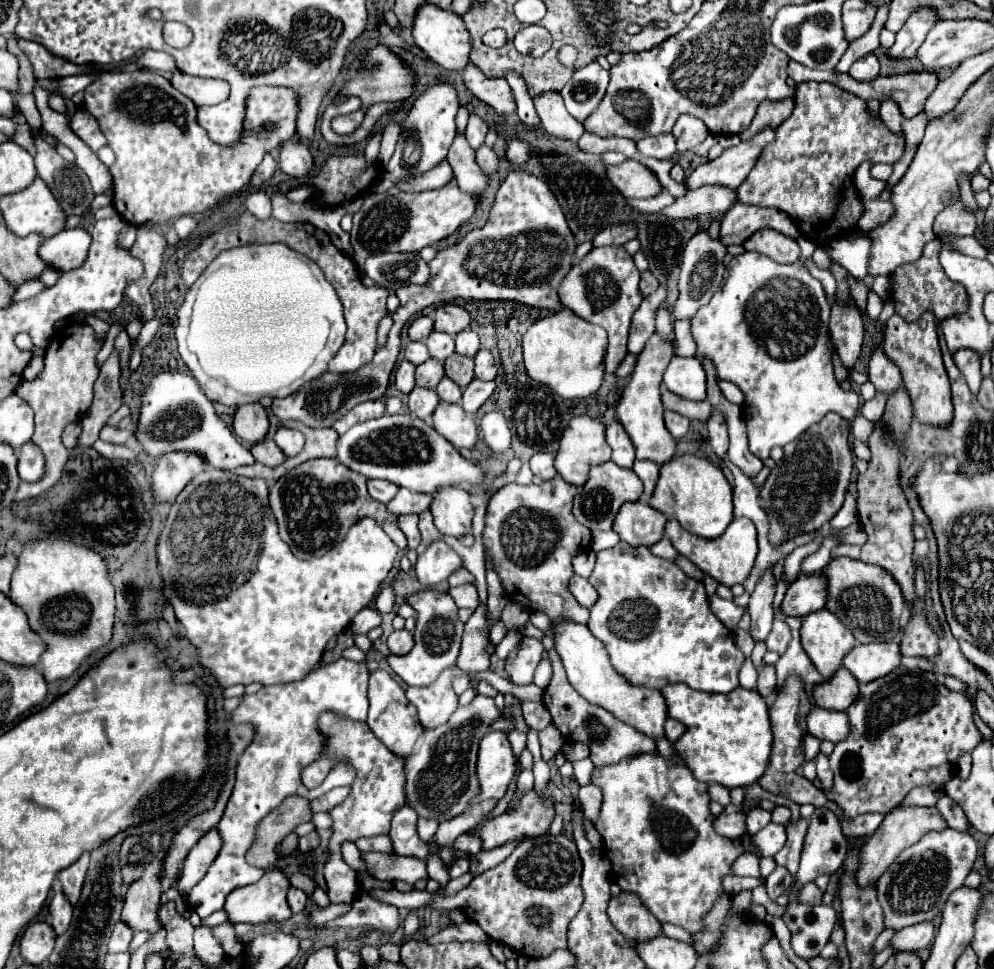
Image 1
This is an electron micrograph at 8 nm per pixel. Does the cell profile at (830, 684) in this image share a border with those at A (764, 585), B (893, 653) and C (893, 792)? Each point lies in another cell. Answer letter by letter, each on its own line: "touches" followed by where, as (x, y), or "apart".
A: apart
B: touches (852, 674)
C: touches (855, 699)

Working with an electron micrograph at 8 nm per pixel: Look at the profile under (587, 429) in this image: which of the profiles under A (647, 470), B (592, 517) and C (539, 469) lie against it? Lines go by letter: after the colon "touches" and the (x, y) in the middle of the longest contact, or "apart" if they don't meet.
A: apart
B: touches (589, 471)
C: touches (554, 465)

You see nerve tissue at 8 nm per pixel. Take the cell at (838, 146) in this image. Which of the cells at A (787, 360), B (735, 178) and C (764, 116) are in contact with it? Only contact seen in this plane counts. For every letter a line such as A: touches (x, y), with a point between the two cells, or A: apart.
A: touches (810, 240)
B: touches (759, 156)
C: touches (790, 114)

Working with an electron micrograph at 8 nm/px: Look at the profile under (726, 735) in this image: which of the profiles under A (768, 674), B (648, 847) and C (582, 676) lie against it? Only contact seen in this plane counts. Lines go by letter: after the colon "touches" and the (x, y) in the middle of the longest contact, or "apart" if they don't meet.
A: touches (759, 693)
B: touches (695, 776)
C: touches (665, 703)

